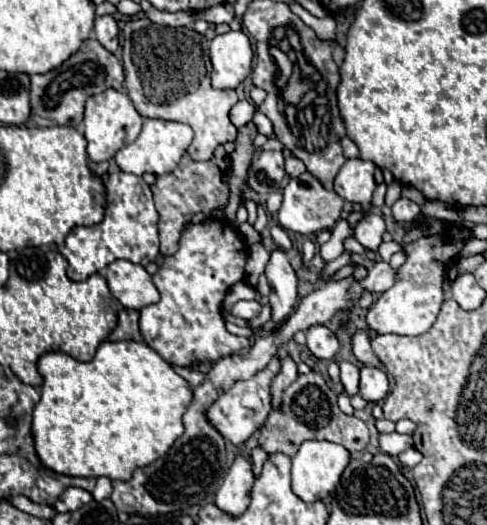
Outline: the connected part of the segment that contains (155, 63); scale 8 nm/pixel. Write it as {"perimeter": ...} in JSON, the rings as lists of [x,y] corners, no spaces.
{"perimeter":[[[147,25],[143,29],[133,31],[133,63],[139,69],[145,101],[137,101],[137,111],[143,117],[157,117],[177,123],[187,123],[193,129],[195,138],[187,152],[195,161],[209,161],[213,159],[213,153],[219,145],[225,145],[229,141],[235,143],[237,129],[231,131],[229,111],[237,103],[237,93],[233,89],[213,89],[211,87],[211,61],[203,53],[203,35],[189,27],[161,27],[161,25]]]}

